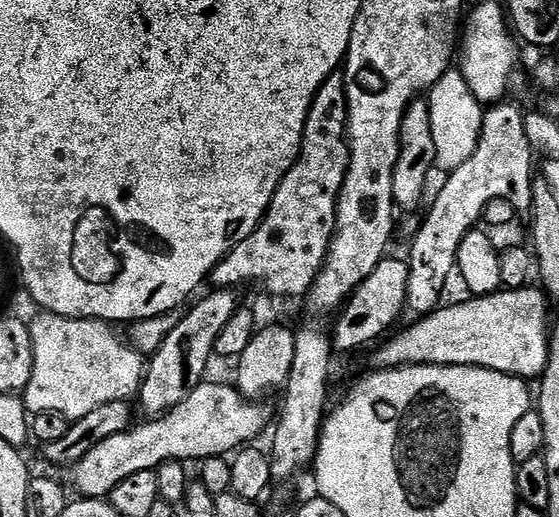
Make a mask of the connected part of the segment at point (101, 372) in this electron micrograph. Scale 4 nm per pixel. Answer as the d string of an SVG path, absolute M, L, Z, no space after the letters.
M38 313L34 320L29 320L30 340L34 346L32 377L24 392L24 402L31 416L40 413L64 413L64 417L76 420L88 417L92 409L108 405L108 401L130 401L142 389L144 359L129 342L117 339L113 335L111 324L100 319L69 319L63 315Z

